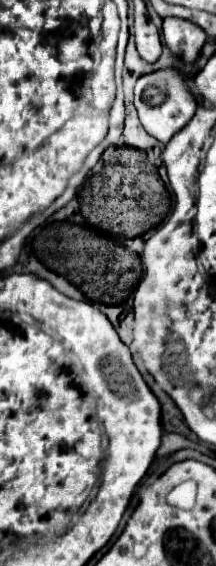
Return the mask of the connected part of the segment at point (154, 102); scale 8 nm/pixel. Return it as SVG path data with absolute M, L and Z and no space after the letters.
M162 69L150 75L142 75L134 87L134 107L146 133L160 143L168 143L194 117L198 109L196 99L184 85L184 77L174 69Z

